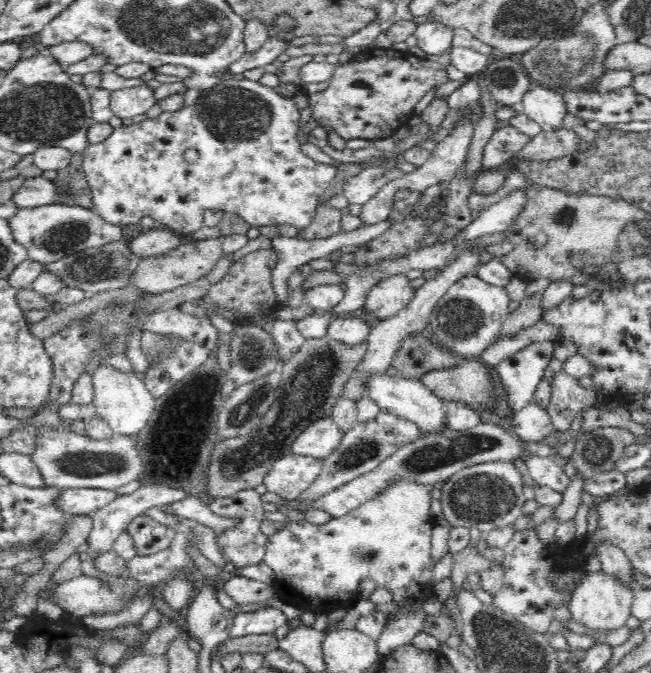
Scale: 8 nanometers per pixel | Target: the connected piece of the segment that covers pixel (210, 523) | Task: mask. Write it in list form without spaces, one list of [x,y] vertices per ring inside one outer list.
[[[190,494],[188,497],[179,502],[172,502],[172,511],[174,515],[184,519],[190,519],[206,527],[212,528],[215,534],[220,534],[224,530],[234,528],[236,523],[242,519],[222,518],[210,511],[204,498],[199,495]]]

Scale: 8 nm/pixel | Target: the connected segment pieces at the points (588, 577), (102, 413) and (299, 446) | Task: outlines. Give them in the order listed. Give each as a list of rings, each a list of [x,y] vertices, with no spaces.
[[[602,570],[598,573],[586,573],[583,582],[576,588],[572,600],[569,602],[571,618],[583,624],[589,630],[604,632],[604,630],[618,630],[626,626],[631,616],[631,606],[635,594],[622,581],[610,577]]]
[[[98,366],[92,374],[94,383],[95,416],[105,420],[114,434],[136,436],[150,420],[156,406],[156,399],[146,388],[145,382],[134,373],[124,373],[112,366]]]
[[[330,416],[314,420],[292,444],[292,453],[324,459],[340,446],[344,433]]]

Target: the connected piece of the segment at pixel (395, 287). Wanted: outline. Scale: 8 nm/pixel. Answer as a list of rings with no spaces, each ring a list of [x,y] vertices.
[[[397,274],[381,280],[367,292],[366,311],[380,320],[387,319],[402,312],[414,295],[410,279],[405,274]]]

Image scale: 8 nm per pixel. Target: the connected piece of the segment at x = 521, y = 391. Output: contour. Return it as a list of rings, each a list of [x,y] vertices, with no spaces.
[[[538,341],[501,360],[496,374],[506,390],[505,402],[511,414],[522,410],[534,399],[538,382],[554,354],[553,341]]]

